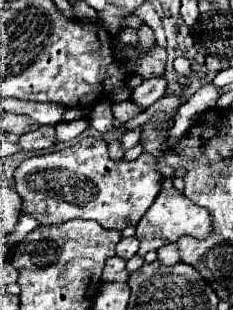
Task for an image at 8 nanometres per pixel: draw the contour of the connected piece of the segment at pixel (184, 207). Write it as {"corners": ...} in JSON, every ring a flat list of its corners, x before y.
{"corners":[[165,179,159,197,149,207,149,211,145,213,145,217,137,223,137,235,135,237,141,243,139,255,143,257,149,251,157,251,157,241,175,243,181,235,189,235,189,237,195,237,195,239,205,239,211,231,213,231,213,223,209,221,209,211,205,207,197,207,197,203,193,203,191,199,187,199,185,195,181,195,171,185,171,179]]}

